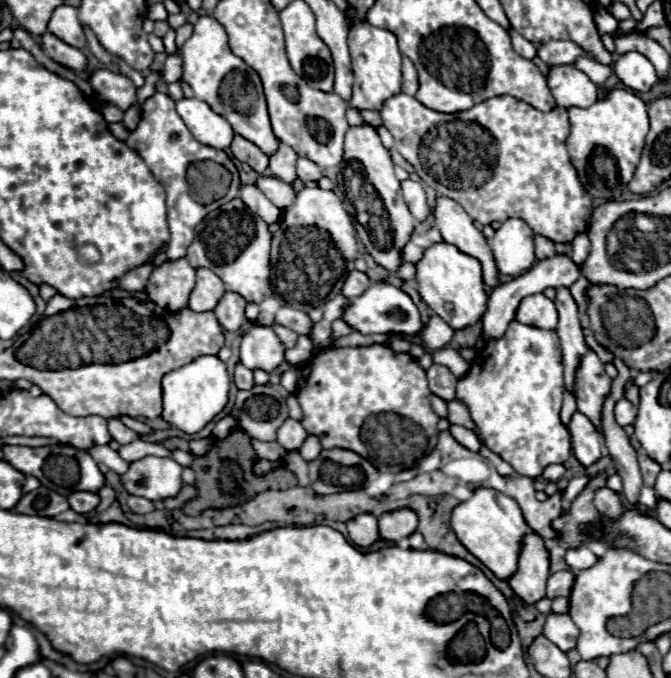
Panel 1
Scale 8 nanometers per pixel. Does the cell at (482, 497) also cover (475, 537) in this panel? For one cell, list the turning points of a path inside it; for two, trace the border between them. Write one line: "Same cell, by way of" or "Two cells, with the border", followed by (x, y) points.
Same cell, by way of (477, 518)

